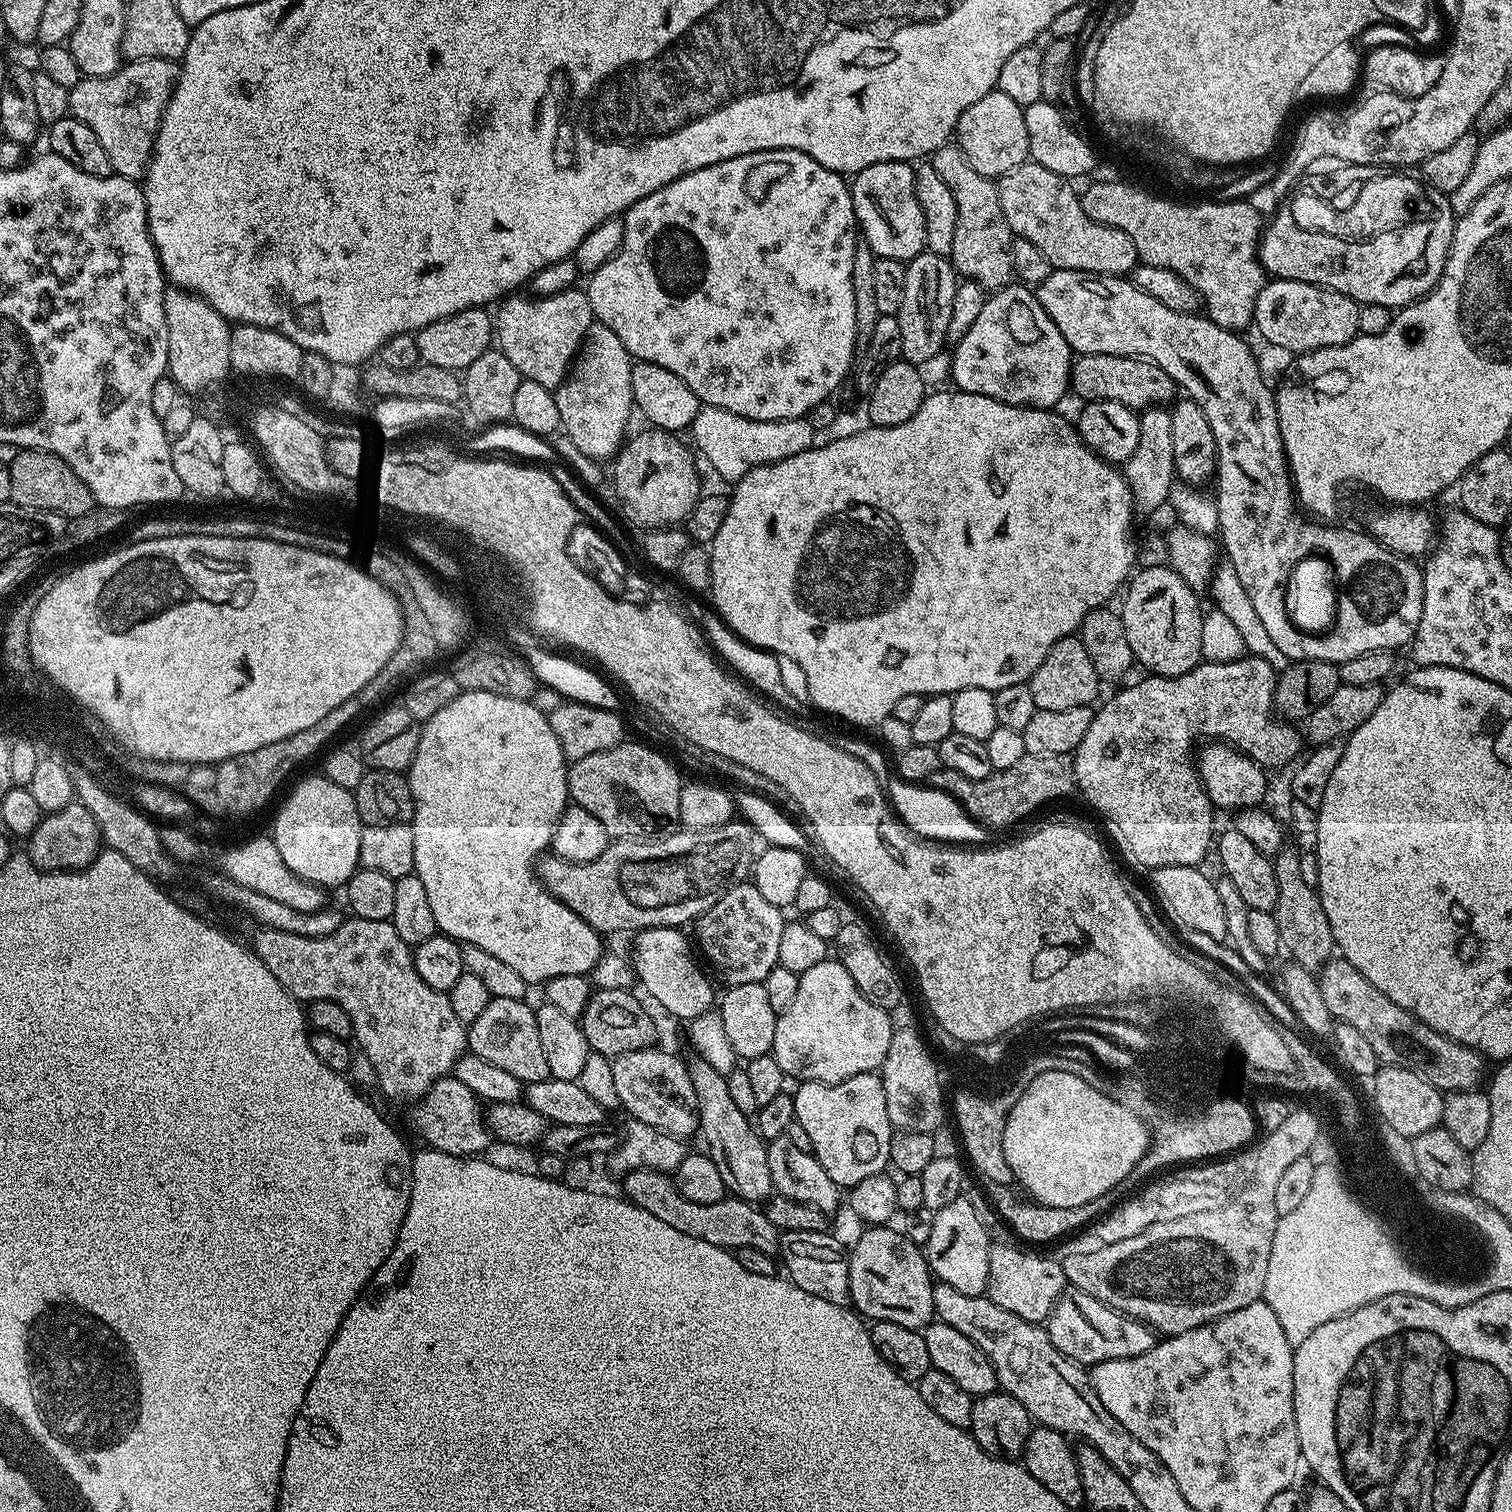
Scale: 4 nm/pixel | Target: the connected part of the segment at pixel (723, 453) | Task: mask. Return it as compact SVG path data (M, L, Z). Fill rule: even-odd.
M707 406L701 407L700 413L694 418L690 435L695 451L710 458L711 465L724 482L741 480L752 468L776 464L794 454L802 454L814 444L814 433L807 419L762 422L730 414L730 410Z

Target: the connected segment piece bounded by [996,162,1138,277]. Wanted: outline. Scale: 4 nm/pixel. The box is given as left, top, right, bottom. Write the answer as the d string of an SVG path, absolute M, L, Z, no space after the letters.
M1025 162L999 177L996 189L1002 212L1006 214L1006 222L1010 226L1013 237L1021 236L1026 242L1034 242L1042 254L1051 262L1053 269L1065 268L1075 272L1091 272L1098 276L1127 277L1136 269L1138 257L1134 242L1130 242L1130 234L1122 234L1122 230L1098 223L1082 210L1077 189L1072 189L1067 179L1054 170L1046 170L1046 166Z

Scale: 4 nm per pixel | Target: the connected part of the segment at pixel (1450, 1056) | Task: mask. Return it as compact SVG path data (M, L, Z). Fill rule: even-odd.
M1329 960L1319 971L1318 983L1333 1021L1354 1026L1370 1042L1381 1065L1393 1064L1399 1068L1414 1070L1414 1074L1426 1078L1426 1082L1430 1082L1444 1094L1471 1092L1485 1083L1485 1057L1473 1048L1435 1032L1430 1026L1426 1026L1426 1022L1402 1010L1398 1002L1390 1002L1390 998L1386 998L1386 994L1382 994L1382 990L1378 990L1378 986L1374 986L1370 978L1354 970L1348 960Z

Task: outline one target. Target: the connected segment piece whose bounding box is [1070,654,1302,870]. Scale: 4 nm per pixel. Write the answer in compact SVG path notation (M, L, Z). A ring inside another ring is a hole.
M1245 654L1234 662L1201 662L1181 676L1148 674L1145 680L1130 685L1095 709L1086 738L1082 738L1071 757L1072 774L1075 787L1084 791L1089 806L1108 823L1108 832L1117 850L1124 855L1125 865L1133 864L1145 870L1162 866L1195 868L1203 865L1207 852L1209 855L1214 844L1214 805L1200 781L1194 759L1196 740L1207 738L1231 744L1265 770L1284 768L1297 759L1302 732L1296 729L1299 727L1295 723L1281 718L1274 707L1278 672L1272 667L1271 660Z

